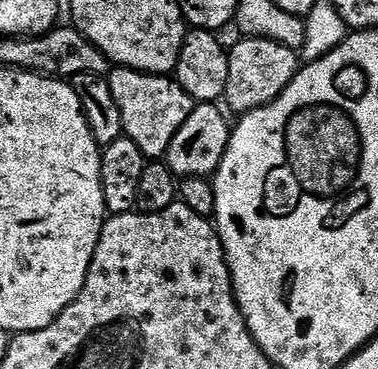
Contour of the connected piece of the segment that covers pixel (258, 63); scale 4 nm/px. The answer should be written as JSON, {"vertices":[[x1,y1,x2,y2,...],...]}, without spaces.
{"vertices":[[242,36,238,40,235,46,229,47,230,67,224,102,235,110,235,115,241,116,276,101,298,73,300,58,295,51,272,39]]}

